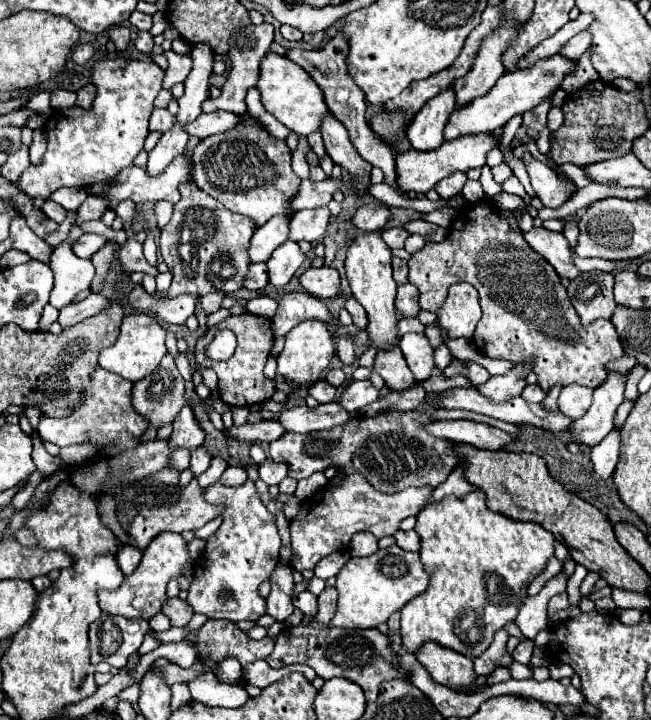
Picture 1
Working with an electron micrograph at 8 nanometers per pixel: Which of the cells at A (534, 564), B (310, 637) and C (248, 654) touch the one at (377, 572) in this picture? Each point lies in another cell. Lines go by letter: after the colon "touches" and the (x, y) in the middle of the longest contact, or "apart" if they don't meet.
A: touches (428, 581)
B: touches (352, 628)
C: apart

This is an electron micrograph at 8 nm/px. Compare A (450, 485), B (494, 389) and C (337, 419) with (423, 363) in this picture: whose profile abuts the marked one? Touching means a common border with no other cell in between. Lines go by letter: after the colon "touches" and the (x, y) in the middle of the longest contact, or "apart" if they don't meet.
A: apart
B: apart
C: apart

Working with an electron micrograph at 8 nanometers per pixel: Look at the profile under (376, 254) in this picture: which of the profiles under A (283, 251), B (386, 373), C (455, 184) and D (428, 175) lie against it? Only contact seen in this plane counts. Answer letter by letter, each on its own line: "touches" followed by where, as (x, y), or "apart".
A: apart
B: touches (388, 349)
C: apart
D: apart

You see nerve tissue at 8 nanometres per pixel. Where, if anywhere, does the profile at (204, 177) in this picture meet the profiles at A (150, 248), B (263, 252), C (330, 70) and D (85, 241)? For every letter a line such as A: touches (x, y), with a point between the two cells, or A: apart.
A: apart
B: touches (273, 217)
C: apart
D: apart

